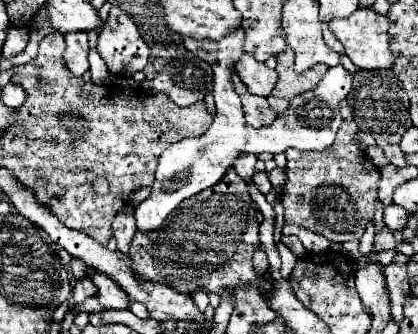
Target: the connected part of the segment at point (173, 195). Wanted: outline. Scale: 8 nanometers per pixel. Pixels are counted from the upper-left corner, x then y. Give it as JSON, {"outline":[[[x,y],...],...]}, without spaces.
{"outline":[[[236,27],[236,31],[230,31],[224,39],[220,41],[198,41],[198,39],[184,39],[184,47],[194,53],[196,57],[208,61],[214,71],[214,101],[216,101],[216,117],[208,131],[198,137],[198,139],[182,139],[168,147],[164,155],[158,159],[156,167],[156,181],[152,185],[152,193],[148,199],[144,199],[136,211],[136,231],[138,233],[150,233],[156,231],[166,215],[170,215],[184,199],[216,185],[226,169],[234,163],[234,157],[242,151],[246,153],[284,153],[286,149],[300,149],[300,151],[324,151],[334,143],[334,135],[342,123],[340,117],[340,101],[348,97],[352,89],[352,75],[342,67],[330,67],[328,73],[322,77],[316,89],[300,95],[290,103],[290,109],[286,115],[278,117],[270,127],[264,129],[254,129],[244,121],[240,97],[236,95],[232,87],[232,73],[234,73],[234,63],[238,63],[240,55],[244,53],[244,27]]]}

